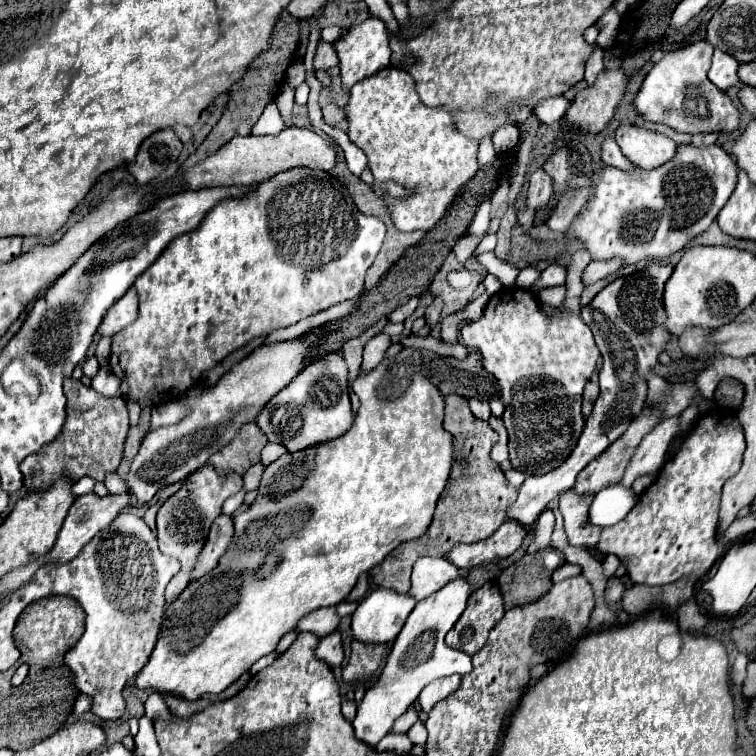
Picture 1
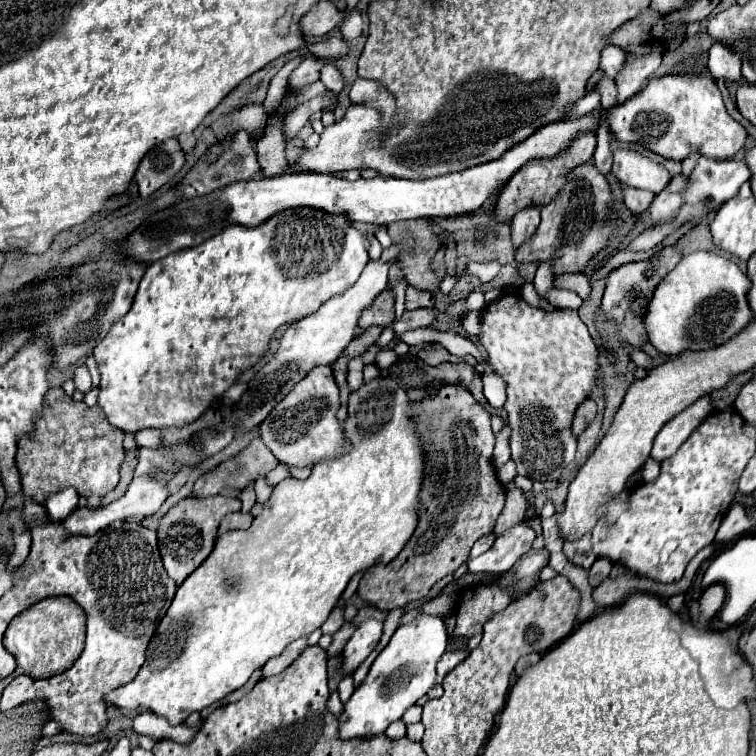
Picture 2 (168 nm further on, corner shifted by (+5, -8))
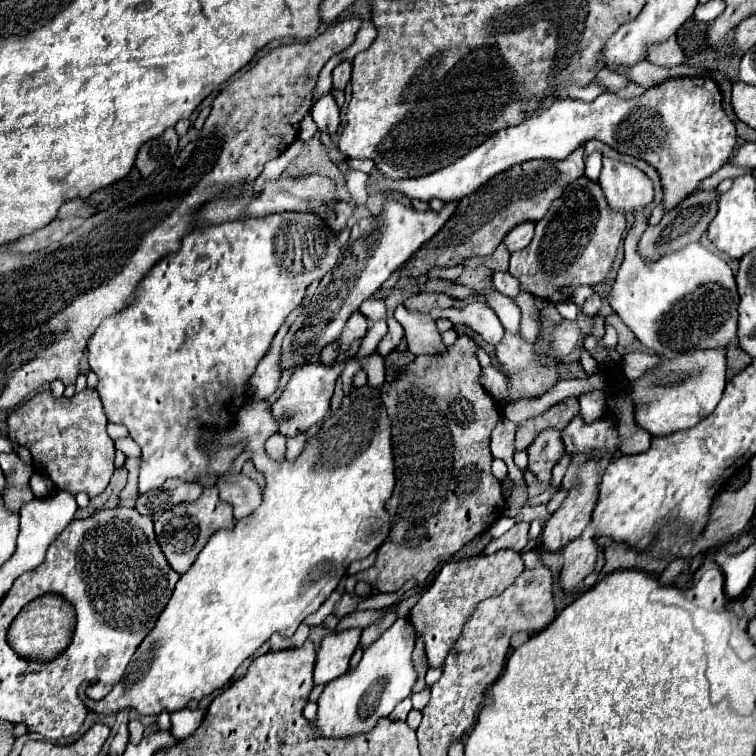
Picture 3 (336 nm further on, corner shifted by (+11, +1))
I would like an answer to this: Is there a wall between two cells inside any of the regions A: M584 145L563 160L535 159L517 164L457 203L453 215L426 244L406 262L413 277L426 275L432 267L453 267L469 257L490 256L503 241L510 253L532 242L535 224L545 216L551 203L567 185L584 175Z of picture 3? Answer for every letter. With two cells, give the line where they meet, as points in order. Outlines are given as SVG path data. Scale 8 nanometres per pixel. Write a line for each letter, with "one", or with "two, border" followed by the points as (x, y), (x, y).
A: two, border (536, 222), (526, 220), (517, 223), (502, 240)

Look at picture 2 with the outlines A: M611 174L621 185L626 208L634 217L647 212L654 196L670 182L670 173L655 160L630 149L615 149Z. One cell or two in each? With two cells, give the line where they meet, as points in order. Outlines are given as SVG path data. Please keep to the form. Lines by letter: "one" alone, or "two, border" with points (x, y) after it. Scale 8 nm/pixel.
A: two, border (621, 186), (626, 185), (645, 189), (653, 196)

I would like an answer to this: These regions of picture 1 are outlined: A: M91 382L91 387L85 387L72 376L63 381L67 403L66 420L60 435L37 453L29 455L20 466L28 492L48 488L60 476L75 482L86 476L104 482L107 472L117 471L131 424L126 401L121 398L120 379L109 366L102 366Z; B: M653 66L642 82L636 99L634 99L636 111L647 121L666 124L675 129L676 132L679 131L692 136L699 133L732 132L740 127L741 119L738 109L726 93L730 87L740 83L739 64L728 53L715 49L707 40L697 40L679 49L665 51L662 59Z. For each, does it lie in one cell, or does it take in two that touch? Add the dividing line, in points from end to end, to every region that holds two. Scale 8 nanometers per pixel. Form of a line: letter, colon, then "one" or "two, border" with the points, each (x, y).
A: two, border (90, 387), (104, 397), (120, 398)
B: two, border (715, 49), (712, 53), (706, 75), (725, 92)

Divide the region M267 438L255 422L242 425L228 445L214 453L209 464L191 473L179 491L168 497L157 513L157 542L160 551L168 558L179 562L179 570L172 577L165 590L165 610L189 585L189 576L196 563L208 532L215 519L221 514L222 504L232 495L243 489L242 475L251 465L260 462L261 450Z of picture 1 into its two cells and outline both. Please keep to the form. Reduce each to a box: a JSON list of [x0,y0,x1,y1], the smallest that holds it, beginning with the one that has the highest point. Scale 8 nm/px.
[[209,422,267,476],[156,464,243,610]]

